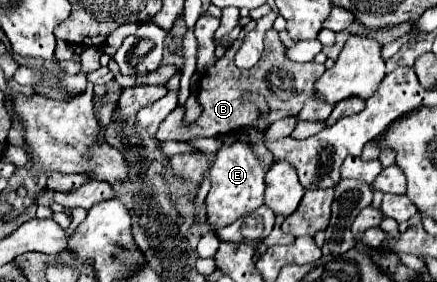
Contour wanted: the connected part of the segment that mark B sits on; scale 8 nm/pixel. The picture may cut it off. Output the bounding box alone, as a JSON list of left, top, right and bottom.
[155,30,325,142]

